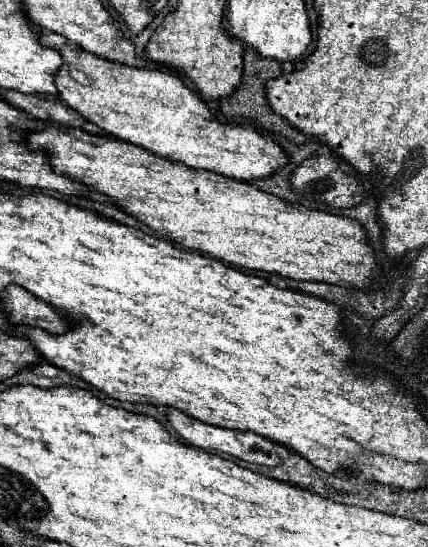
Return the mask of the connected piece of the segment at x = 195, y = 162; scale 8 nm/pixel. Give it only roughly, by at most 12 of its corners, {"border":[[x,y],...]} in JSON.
{"border":[[53,32],[59,98],[119,140],[243,182],[289,162],[253,124],[221,124],[173,72]]}

